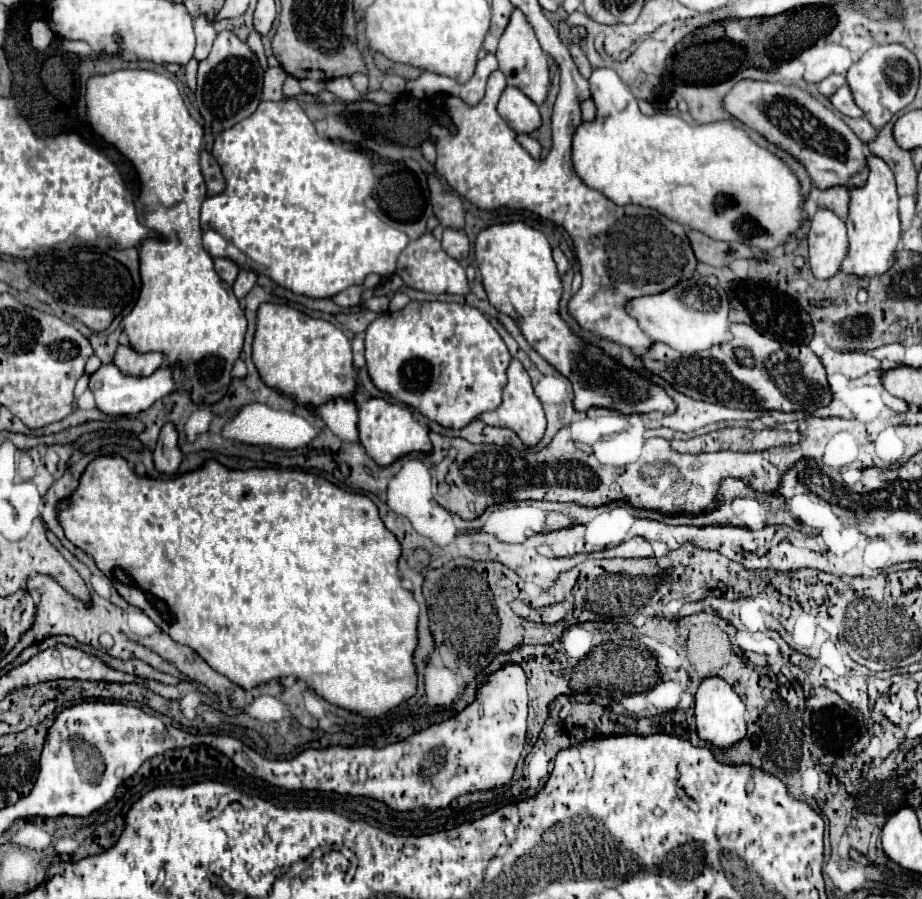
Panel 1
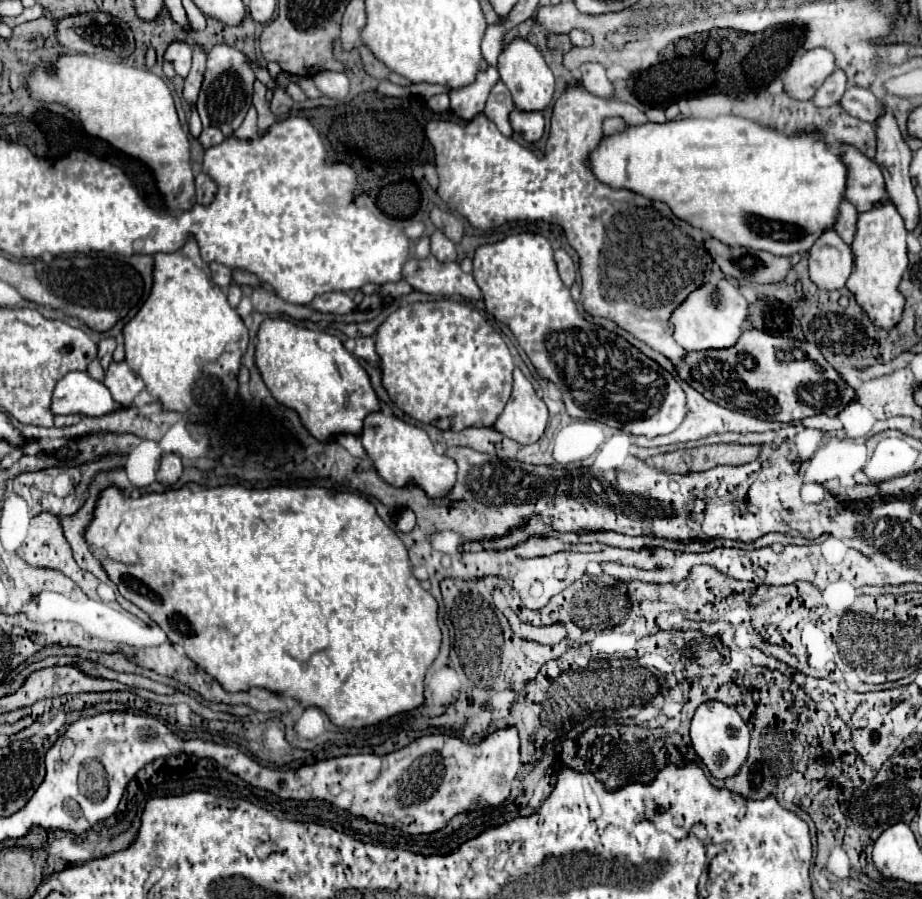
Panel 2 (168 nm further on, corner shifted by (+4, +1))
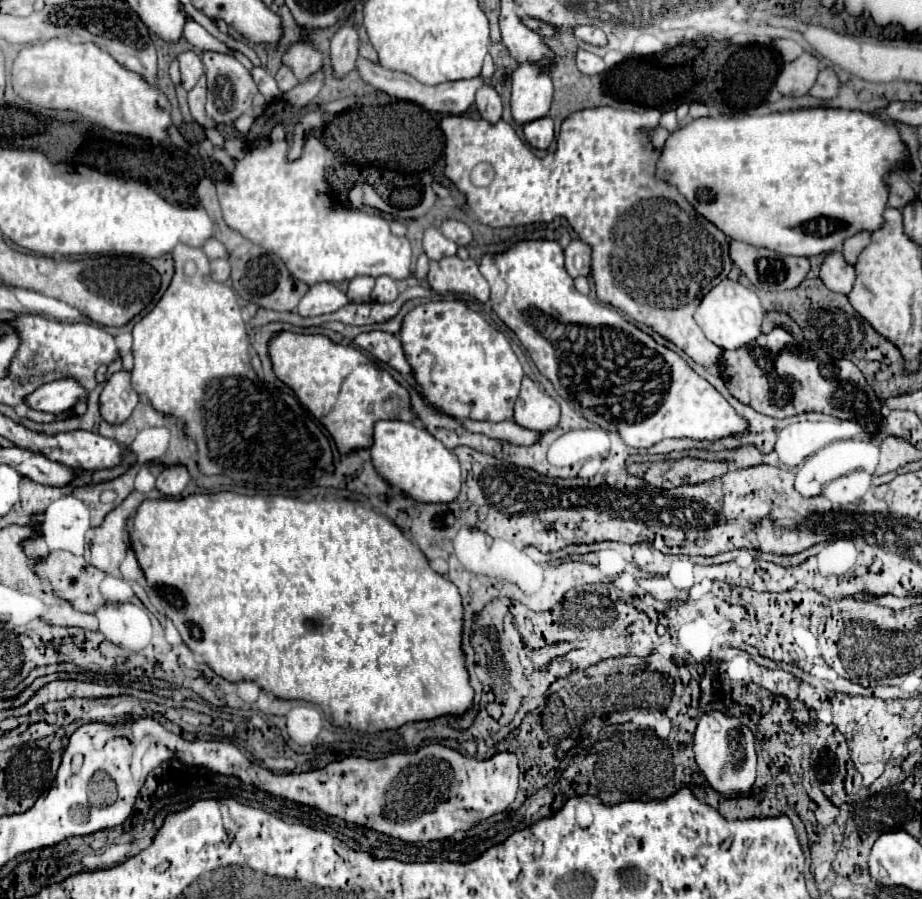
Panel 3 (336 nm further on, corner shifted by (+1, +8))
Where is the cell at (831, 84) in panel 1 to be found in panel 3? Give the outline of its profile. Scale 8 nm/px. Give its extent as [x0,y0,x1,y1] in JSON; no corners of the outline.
[810,68,840,100]

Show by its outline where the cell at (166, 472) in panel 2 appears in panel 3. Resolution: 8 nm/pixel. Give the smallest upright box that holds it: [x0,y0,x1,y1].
[156,466,190,498]

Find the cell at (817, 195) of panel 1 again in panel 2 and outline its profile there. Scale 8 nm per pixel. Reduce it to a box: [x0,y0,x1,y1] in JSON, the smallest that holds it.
[835,201,857,245]

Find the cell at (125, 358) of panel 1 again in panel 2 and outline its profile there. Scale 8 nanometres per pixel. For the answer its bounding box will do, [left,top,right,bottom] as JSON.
[103,361,145,407]

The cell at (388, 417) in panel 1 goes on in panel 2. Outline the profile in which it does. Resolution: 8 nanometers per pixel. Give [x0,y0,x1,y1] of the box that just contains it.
[359,411,457,497]

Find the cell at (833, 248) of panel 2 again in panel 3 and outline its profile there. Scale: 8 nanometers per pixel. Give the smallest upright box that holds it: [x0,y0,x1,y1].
[820,252,856,294]

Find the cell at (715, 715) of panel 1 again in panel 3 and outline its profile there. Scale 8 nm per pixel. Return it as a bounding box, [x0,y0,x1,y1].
[694,712,756,800]

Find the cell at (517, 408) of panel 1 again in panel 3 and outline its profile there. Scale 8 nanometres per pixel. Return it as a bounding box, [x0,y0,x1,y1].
[514,376,560,432]

